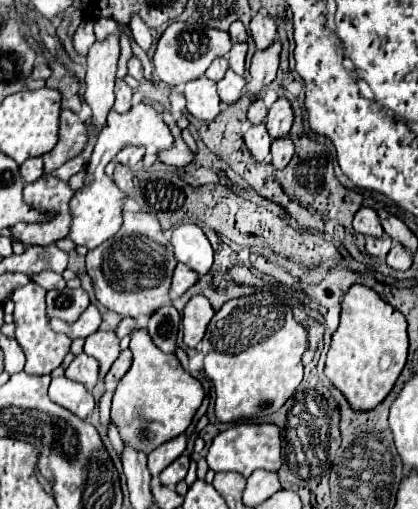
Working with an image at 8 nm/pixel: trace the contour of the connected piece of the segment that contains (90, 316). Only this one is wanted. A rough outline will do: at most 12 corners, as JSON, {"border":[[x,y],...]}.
{"border":[[94,304],[76,322],[50,318],[52,330],[86,338],[98,330],[102,316]]}

